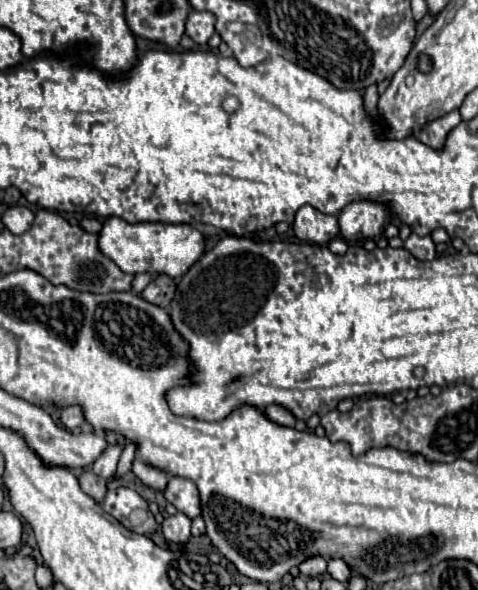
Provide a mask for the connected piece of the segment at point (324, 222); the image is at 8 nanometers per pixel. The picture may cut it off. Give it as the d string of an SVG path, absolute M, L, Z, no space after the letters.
M304 205L294 219L294 233L300 241L306 243L318 243L326 245L334 237L338 237L340 227L338 227L338 217L336 215L326 215L316 211L310 205Z

